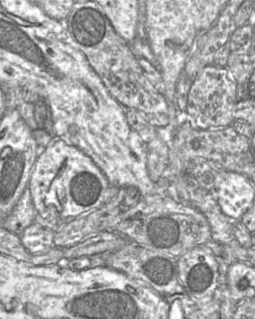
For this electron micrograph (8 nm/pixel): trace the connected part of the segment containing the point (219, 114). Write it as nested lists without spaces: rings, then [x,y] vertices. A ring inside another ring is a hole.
[[[208,65],[192,81],[185,112],[200,130],[231,126],[237,83],[226,68]]]

